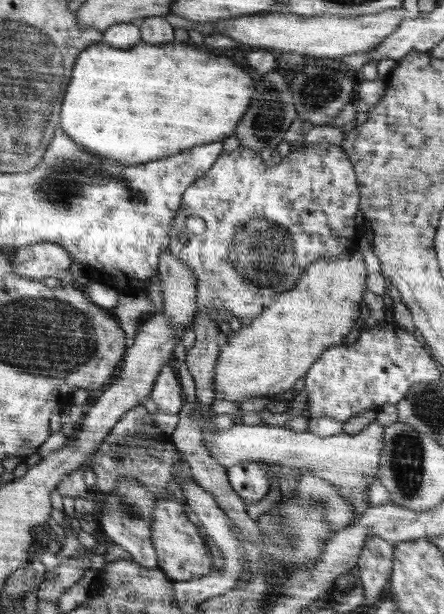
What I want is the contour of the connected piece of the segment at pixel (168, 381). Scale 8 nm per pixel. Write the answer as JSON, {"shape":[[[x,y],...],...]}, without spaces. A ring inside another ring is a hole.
{"shape":[[[166,365],[161,370],[150,397],[157,404],[156,407],[160,412],[165,414],[177,414],[179,412],[179,408],[183,406],[183,398],[181,398],[181,386],[175,378],[175,369],[171,370],[169,365]]]}

